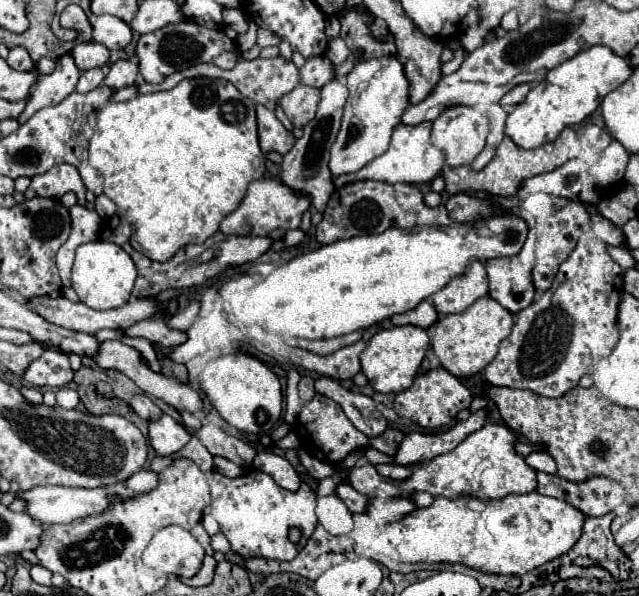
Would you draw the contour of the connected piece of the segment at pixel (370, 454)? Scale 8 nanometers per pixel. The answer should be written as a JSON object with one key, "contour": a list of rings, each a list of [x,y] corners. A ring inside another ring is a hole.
{"contour":[[[479,409],[473,413],[469,419],[459,421],[453,429],[443,431],[443,433],[409,433],[403,443],[399,445],[399,451],[395,457],[389,457],[377,449],[367,449],[365,457],[371,465],[381,465],[381,463],[397,463],[397,465],[411,465],[411,463],[421,463],[429,461],[437,455],[443,455],[451,449],[455,449],[471,431],[479,431],[487,423],[487,409]]]}

